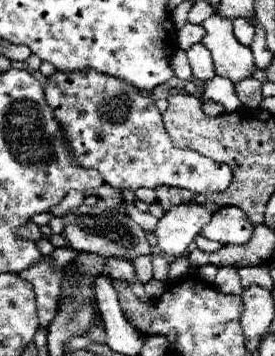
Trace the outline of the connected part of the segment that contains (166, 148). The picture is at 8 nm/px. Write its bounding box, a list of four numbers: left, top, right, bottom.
[45,71,231,193]

